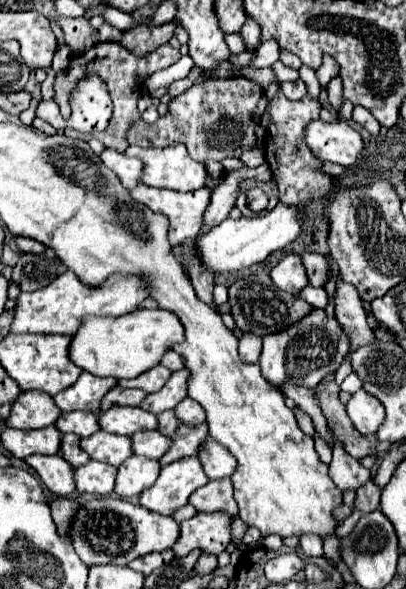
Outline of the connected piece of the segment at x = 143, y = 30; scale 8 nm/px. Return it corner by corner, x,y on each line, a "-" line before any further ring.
168,22
168,24
162,24
162,26
154,26
154,28
138,26
134,30
124,32
120,42
128,50
134,50
136,54
148,54
150,50
158,48
160,44
166,44
174,36
174,26
176,26
174,22

